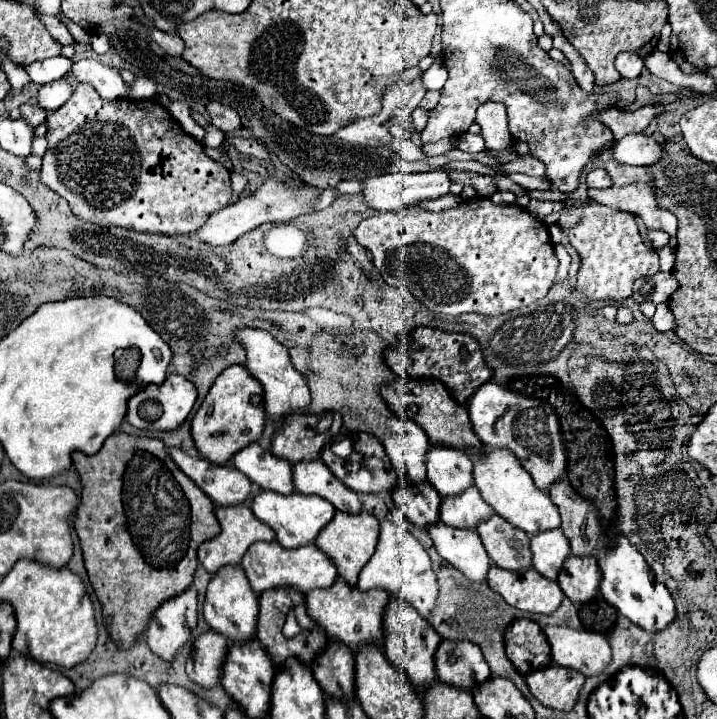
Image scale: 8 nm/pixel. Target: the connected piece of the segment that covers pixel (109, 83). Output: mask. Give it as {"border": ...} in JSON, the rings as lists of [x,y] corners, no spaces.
{"border":[[[97,59],[77,61],[69,73],[77,79],[77,83],[91,83],[103,99],[109,101],[125,99],[125,91],[127,91],[125,81],[119,77],[115,69],[103,65]]]}

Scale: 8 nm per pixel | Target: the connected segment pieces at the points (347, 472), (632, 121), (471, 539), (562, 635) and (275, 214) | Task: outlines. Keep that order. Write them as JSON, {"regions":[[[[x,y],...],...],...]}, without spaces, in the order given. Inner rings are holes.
{"regions":[[[[359,433],[355,437],[357,441],[357,451],[353,451],[349,457],[337,457],[329,445],[323,449],[321,459],[325,461],[325,465],[335,473],[335,477],[345,483],[349,489],[353,489],[355,493],[383,493],[383,491],[391,491],[397,489],[399,485],[399,473],[397,469],[393,469],[393,463],[389,461],[383,445],[377,441],[377,437],[369,435],[369,433]]],[[[643,107],[629,113],[621,112],[617,108],[609,108],[594,116],[603,121],[611,131],[615,131],[615,141],[617,141],[629,133],[641,133],[655,117],[655,107]]],[[[445,523],[431,525],[429,535],[435,543],[437,553],[461,571],[469,581],[483,583],[487,579],[491,561],[483,549],[483,543],[475,531],[467,529],[453,529]]],[[[545,627],[553,663],[595,677],[611,663],[611,649],[603,635],[571,627]]],[[[271,177],[259,187],[257,193],[241,195],[235,203],[227,205],[225,209],[211,213],[209,219],[205,221],[205,225],[197,231],[197,239],[207,245],[213,245],[213,247],[227,247],[227,245],[235,243],[241,235],[253,231],[255,227],[259,227],[263,223],[287,223],[287,221],[299,217],[301,213],[309,213],[311,207],[317,203],[319,193],[321,193],[321,189],[315,189],[315,187],[289,189],[283,183],[283,179]]]]}

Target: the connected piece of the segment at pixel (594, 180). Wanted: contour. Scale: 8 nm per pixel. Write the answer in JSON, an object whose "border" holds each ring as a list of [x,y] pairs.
{"border":[[[595,167],[587,173],[587,187],[589,189],[603,189],[603,187],[609,187],[609,185],[611,185],[611,179],[609,179],[605,169]]]}

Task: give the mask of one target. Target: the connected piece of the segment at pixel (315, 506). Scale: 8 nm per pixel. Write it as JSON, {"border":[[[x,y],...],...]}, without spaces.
{"border":[[[263,491],[261,495],[257,495],[253,499],[253,513],[259,521],[263,521],[265,525],[269,525],[271,529],[275,529],[275,537],[277,541],[285,547],[285,549],[297,549],[297,547],[305,547],[309,543],[315,541],[315,537],[319,535],[319,531],[333,519],[335,515],[335,507],[317,497],[317,495],[301,495],[301,493],[291,493],[291,495],[279,495],[273,491]]]}

